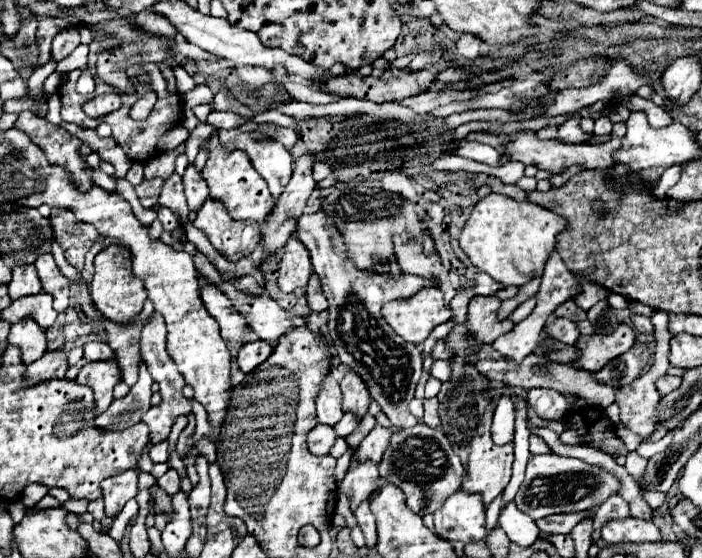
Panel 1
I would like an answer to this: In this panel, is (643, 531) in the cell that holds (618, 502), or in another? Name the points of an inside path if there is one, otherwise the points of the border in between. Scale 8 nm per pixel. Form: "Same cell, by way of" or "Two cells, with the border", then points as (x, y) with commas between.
Two cells, with the border (600, 538), (601, 527), (607, 521), (612, 521), (613, 519), (624, 519), (625, 517), (630, 516)

